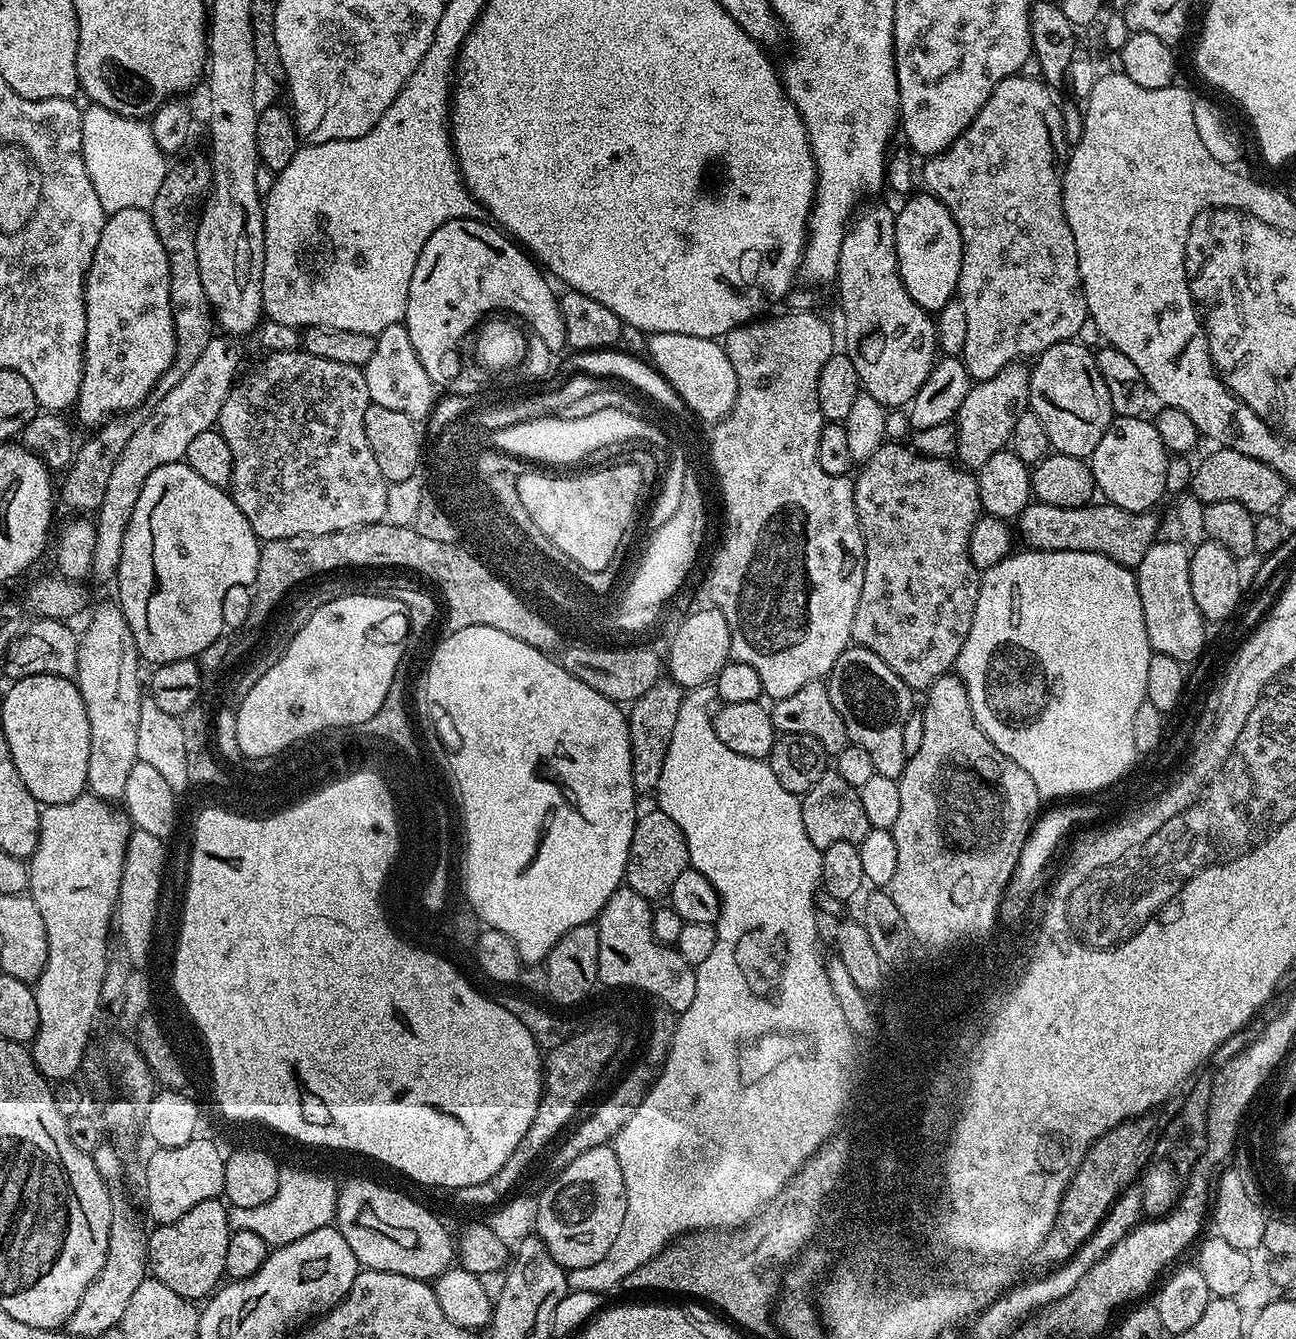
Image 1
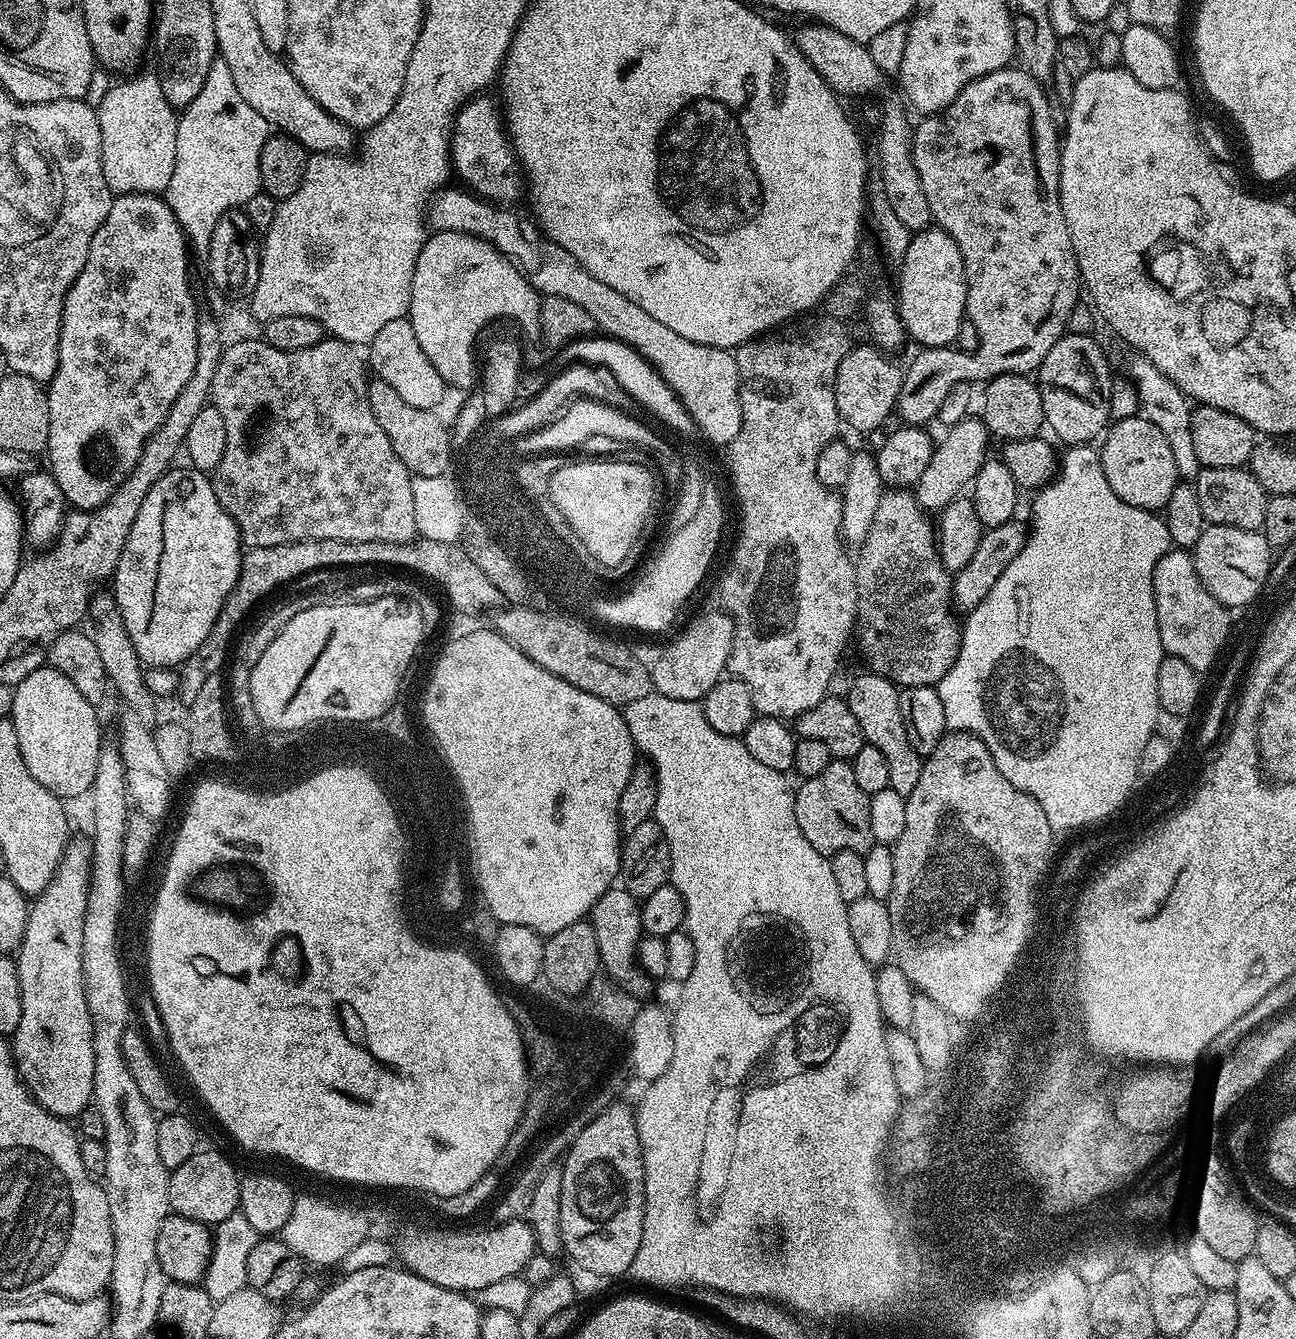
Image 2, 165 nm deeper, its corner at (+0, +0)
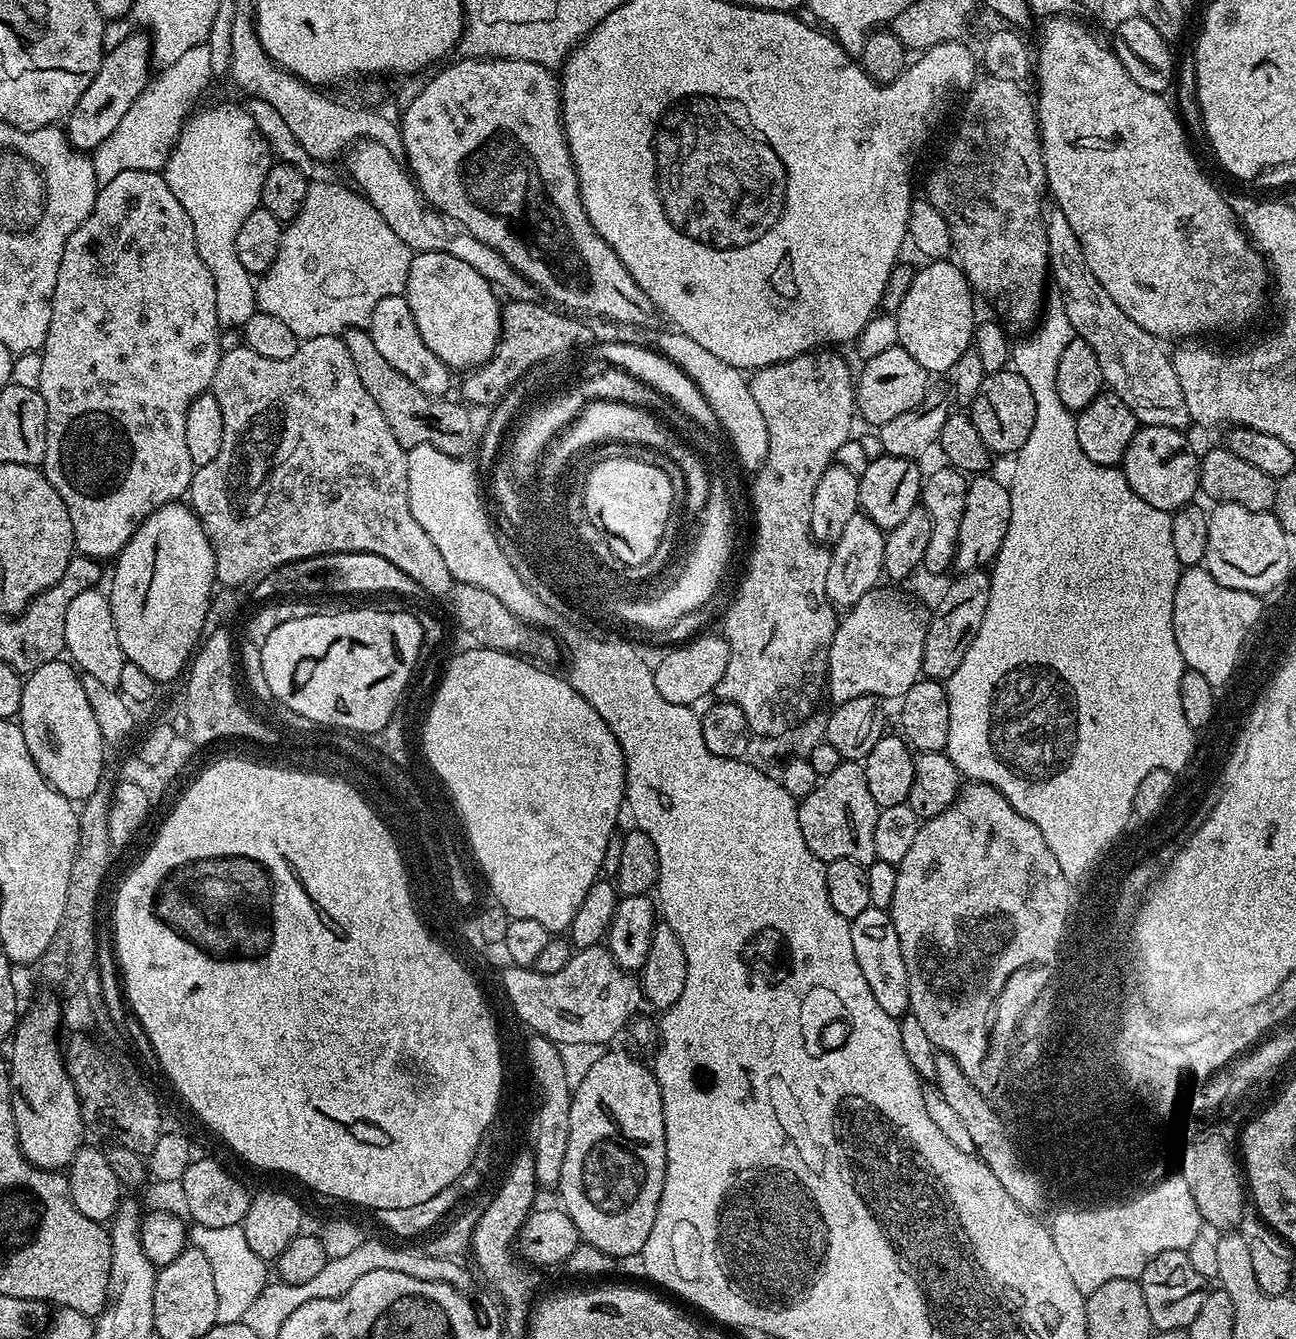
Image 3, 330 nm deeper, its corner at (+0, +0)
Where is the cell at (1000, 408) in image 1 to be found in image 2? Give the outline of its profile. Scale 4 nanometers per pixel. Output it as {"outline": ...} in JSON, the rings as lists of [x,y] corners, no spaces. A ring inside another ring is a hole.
{"outline":[[[969,418],[958,422],[954,427],[943,433],[945,436],[938,440],[933,447],[930,466],[926,466],[922,478],[914,486],[914,495],[918,506],[929,514],[938,514],[952,500],[961,495],[971,485],[978,470],[989,459],[988,440],[990,433],[983,419]]]}

